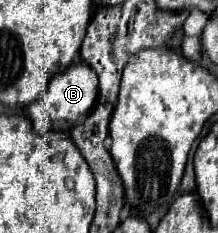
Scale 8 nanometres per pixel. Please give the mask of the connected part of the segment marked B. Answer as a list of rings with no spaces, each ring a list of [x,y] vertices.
[[[83,61],[73,63],[65,73],[57,75],[49,83],[49,89],[45,91],[41,99],[37,99],[35,103],[27,107],[29,117],[33,119],[35,133],[47,135],[53,131],[71,131],[73,127],[81,125],[81,121],[89,117],[91,107],[97,101],[97,95],[99,95],[99,85],[97,85],[97,75],[93,73],[93,69],[89,69],[89,65],[85,65]]]

